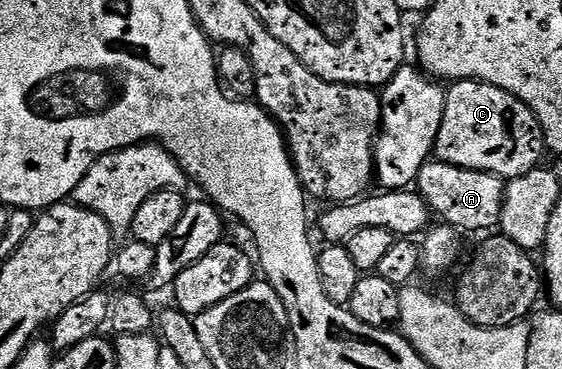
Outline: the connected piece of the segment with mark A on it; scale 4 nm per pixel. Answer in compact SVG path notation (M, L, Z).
M428 161L419 174L417 192L430 210L436 216L439 214L443 218L442 222L446 226L455 228L456 232L487 233L499 227L499 218L503 212L505 183L498 175L490 175L484 171L466 171L457 165Z

